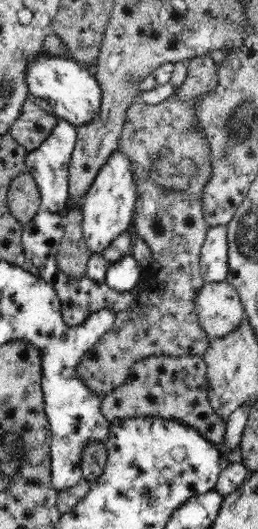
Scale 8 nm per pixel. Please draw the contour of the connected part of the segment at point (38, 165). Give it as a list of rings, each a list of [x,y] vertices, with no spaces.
[[[58,118],[51,134],[26,156],[28,173],[35,179],[40,190],[41,208],[52,213],[65,214],[69,208],[69,168],[78,137],[77,126]]]

